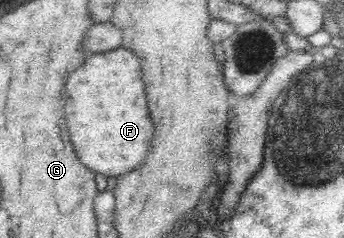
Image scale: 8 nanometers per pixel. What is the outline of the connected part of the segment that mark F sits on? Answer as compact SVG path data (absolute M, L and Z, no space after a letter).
M119 46L105 53L88 56L81 68L69 78L65 92L65 112L71 142L79 160L87 168L106 177L117 177L140 164L149 152L149 144L153 138L153 122L149 106L145 102L141 65L135 54Z

